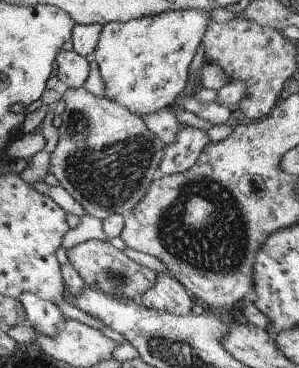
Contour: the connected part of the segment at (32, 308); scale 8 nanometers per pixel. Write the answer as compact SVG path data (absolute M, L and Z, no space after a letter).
M24 293L20 301L24 305L28 325L34 327L40 335L58 336L65 323L65 317L58 305L32 293Z

